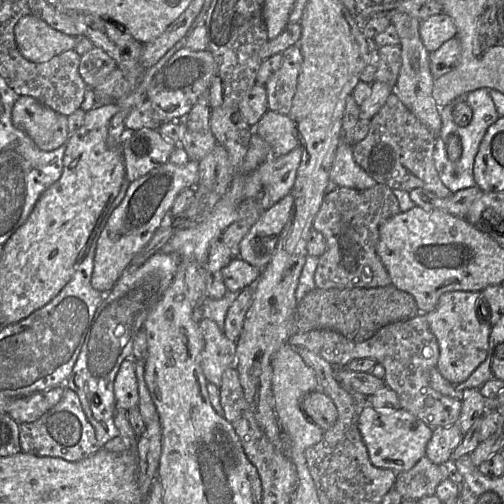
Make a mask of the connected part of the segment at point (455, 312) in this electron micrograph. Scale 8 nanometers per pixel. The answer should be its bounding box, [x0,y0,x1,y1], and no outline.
[424,291,492,382]

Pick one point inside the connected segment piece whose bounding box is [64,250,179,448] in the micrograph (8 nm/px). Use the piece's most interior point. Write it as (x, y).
(117, 320)

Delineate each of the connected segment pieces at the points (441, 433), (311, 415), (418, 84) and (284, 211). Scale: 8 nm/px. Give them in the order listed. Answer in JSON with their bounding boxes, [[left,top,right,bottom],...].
[[426,424,463,464],[301,389,338,431],[390,13,442,137],[238,194,294,271]]

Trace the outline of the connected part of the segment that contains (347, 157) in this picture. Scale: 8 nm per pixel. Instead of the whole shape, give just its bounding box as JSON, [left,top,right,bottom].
[330,140,377,190]

